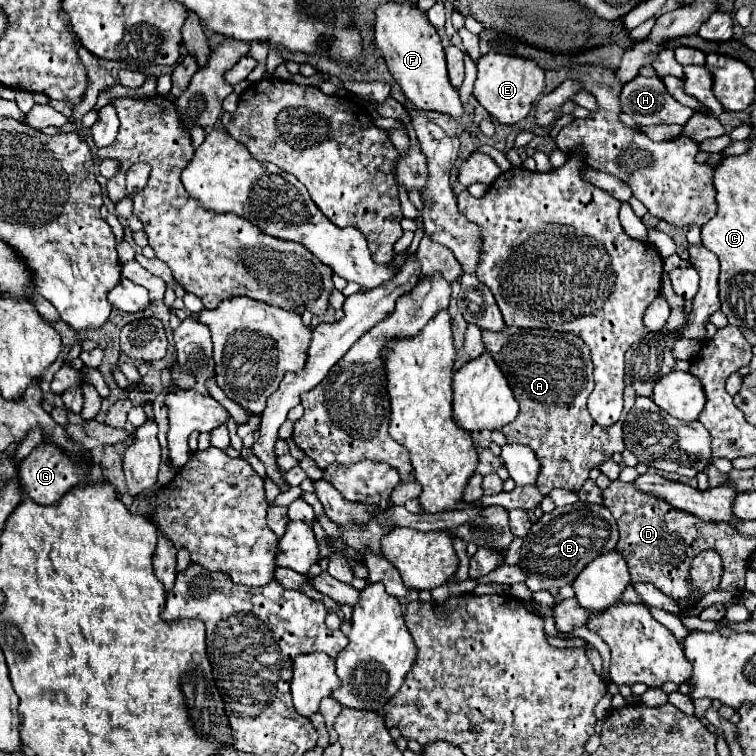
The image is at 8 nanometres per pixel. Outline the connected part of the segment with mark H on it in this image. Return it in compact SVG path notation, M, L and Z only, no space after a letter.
M659 76L643 78L627 82L619 96L621 112L627 112L637 124L687 124L693 116L693 110L679 104L667 88L663 88L663 80Z

